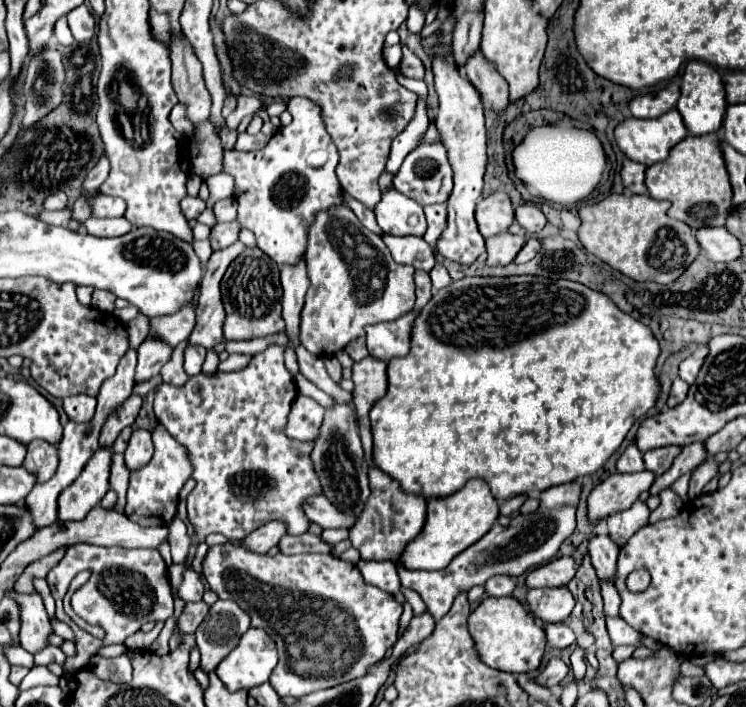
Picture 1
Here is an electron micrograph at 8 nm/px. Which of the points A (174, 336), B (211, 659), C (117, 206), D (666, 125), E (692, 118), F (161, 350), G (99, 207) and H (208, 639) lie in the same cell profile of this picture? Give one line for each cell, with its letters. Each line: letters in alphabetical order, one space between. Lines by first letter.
A
B H
C G
D
E
F

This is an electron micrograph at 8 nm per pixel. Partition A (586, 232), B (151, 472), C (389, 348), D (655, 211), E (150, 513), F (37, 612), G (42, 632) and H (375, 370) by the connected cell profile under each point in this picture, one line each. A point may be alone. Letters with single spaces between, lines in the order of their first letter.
A D
B E
C
F G
H

